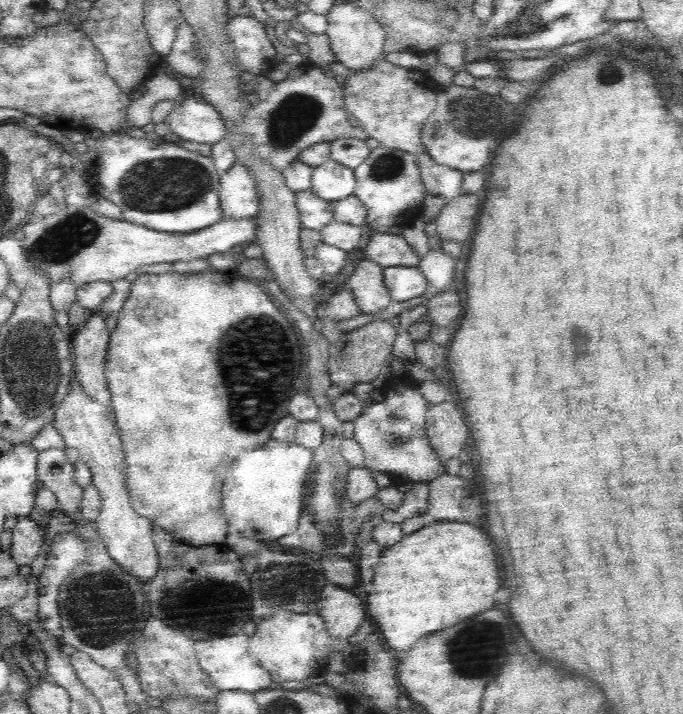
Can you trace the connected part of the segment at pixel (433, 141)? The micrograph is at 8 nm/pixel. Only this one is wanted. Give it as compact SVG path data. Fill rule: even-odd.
M452 83L437 93L436 108L432 116L424 121L421 141L436 164L459 170L461 173L478 172L480 168L487 168L492 150L496 150L496 146L500 146L500 142L508 138L508 134L514 134L518 122L520 108L508 104L504 98L500 98L500 93L486 94L473 86L466 88Z

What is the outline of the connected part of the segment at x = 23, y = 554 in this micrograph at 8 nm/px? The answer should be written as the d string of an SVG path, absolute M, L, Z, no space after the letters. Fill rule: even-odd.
M30 516L18 519L11 528L10 556L18 566L30 565L44 541L44 528Z

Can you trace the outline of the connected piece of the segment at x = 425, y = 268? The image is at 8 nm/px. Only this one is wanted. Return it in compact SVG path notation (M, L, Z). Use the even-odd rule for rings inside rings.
M431 250L419 262L419 269L426 277L428 286L434 286L440 291L452 282L454 276L454 258L442 250Z

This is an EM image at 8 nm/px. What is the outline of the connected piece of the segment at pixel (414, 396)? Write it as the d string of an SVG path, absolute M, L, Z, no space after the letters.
M417 385L389 388L382 402L365 406L362 414L353 420L353 440L363 449L363 466L378 477L397 474L415 483L429 482L430 479L446 473L445 462L432 449L428 439L425 414L429 407Z

